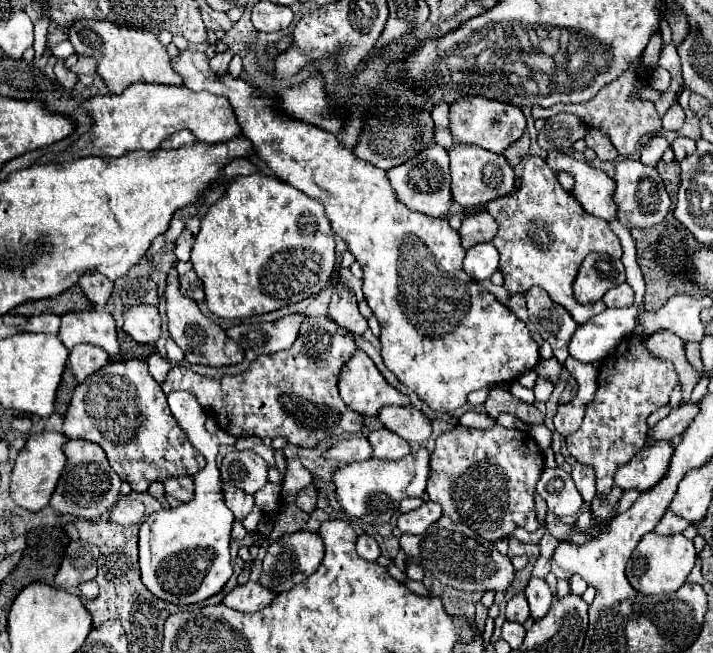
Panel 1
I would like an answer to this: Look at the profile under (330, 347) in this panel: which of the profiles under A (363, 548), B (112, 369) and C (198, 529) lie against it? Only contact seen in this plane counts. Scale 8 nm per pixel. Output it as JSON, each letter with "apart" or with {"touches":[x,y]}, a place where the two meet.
{"A":"apart","B":{"touches":[163,390]},"C":{"touches":[189,393]}}

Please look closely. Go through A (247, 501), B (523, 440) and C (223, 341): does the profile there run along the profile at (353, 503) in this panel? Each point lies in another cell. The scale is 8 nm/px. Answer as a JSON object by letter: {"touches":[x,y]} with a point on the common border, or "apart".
{"A":"apart","B":{"touches":[431,472]},"C":"apart"}

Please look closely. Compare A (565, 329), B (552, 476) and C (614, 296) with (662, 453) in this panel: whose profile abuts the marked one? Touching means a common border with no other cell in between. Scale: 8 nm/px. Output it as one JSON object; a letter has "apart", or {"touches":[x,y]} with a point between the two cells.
{"A":"apart","B":"apart","C":"apart"}

